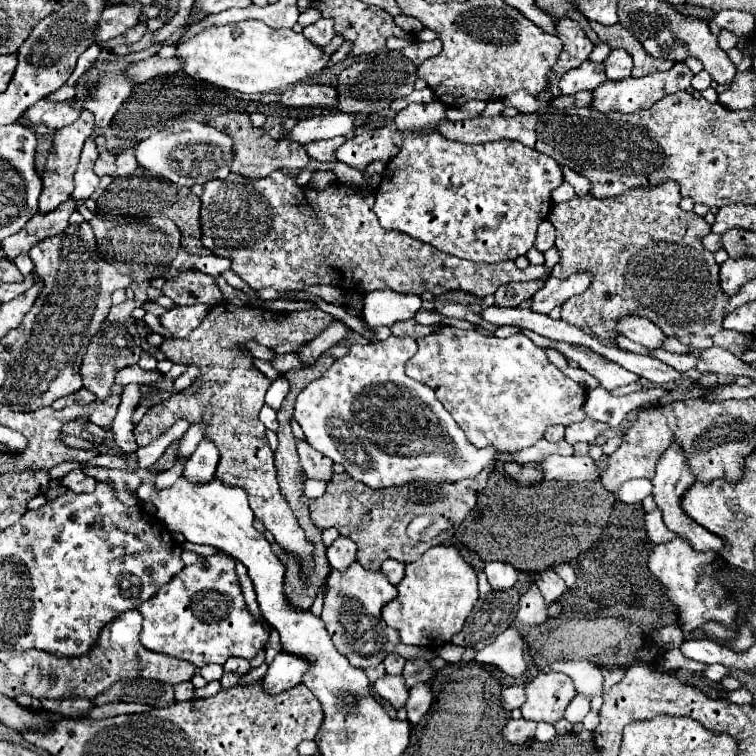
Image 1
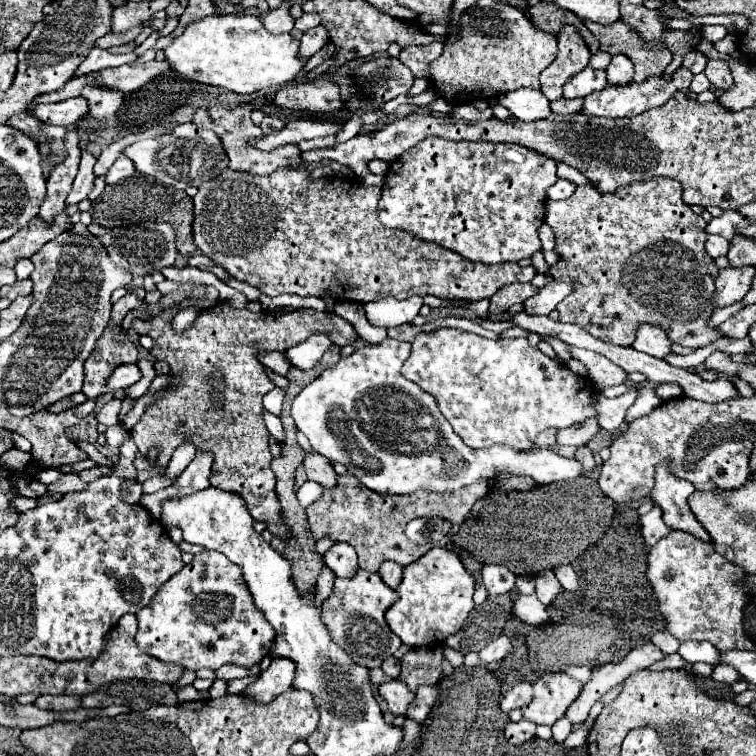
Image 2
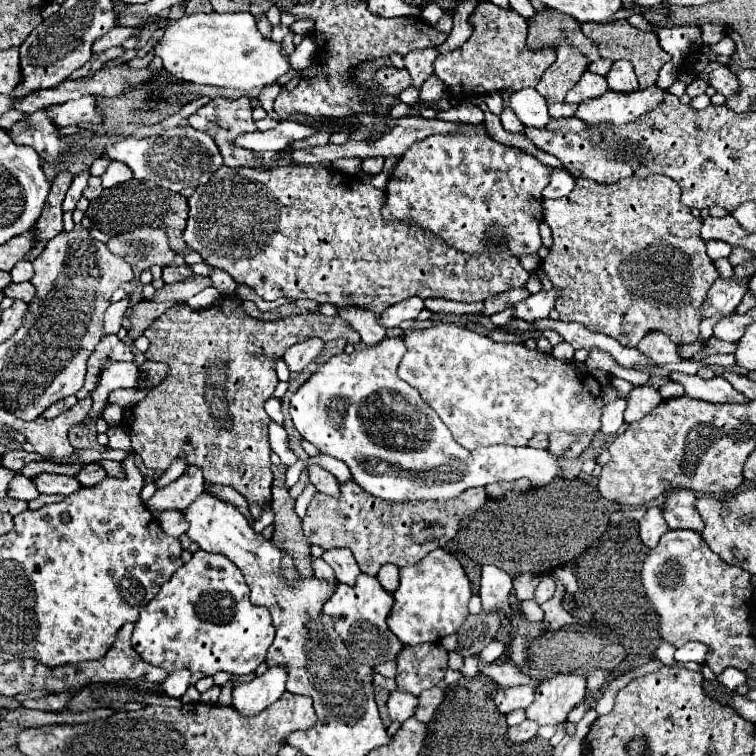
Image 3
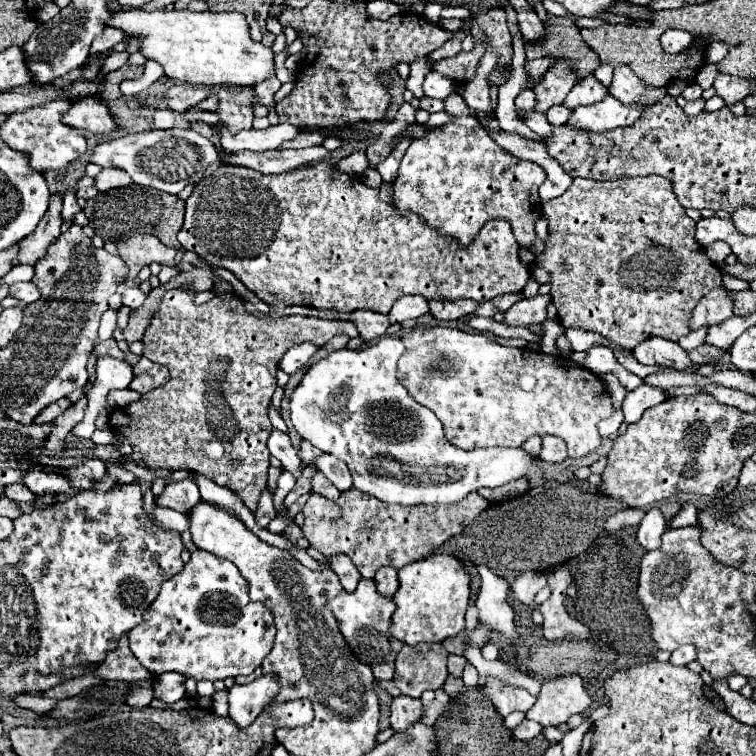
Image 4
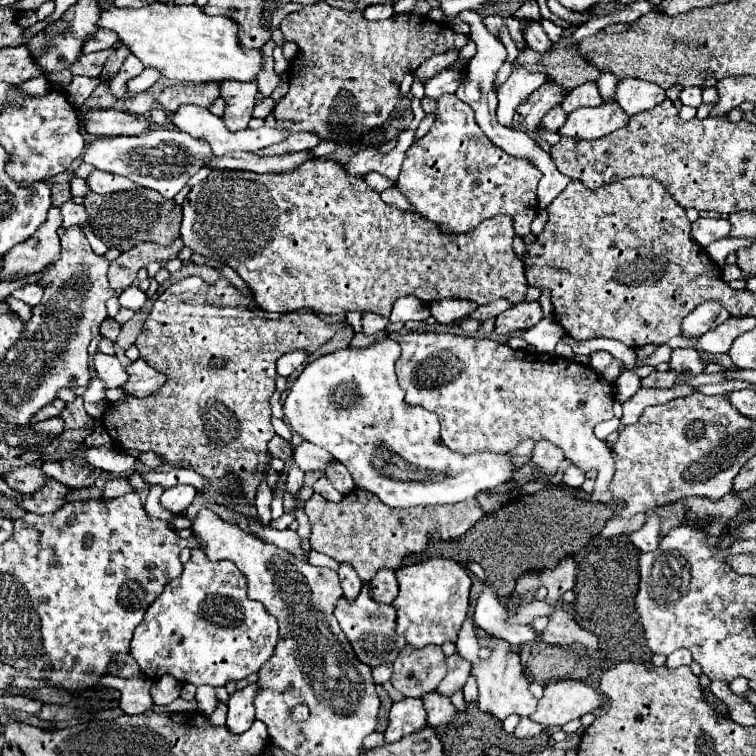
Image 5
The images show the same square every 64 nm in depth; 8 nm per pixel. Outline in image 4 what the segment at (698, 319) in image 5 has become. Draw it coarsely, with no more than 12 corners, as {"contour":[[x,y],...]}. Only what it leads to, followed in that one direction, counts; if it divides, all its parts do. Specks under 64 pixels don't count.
{"contour":[[712,288],[694,308],[692,330],[730,318],[732,292]]}

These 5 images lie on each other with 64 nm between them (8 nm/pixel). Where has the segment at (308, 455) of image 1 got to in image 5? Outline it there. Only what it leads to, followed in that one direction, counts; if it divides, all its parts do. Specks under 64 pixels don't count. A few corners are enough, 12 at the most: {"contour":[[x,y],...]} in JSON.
{"contour":[[318,478],[314,492],[330,502],[340,502],[342,494],[328,478]]}

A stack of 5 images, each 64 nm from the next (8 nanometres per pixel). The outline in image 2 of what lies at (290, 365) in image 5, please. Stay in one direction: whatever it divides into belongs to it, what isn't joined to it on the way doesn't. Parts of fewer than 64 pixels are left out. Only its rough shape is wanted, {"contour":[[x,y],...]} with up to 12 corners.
{"contour":[[318,334],[286,350],[300,370],[310,370],[332,346],[328,334]]}

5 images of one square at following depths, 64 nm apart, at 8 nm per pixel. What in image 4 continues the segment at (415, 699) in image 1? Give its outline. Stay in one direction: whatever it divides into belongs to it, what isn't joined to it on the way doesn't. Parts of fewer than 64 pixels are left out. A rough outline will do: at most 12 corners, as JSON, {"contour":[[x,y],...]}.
{"contour":[[426,690],[422,722],[432,726],[444,714],[450,696],[440,690]]}

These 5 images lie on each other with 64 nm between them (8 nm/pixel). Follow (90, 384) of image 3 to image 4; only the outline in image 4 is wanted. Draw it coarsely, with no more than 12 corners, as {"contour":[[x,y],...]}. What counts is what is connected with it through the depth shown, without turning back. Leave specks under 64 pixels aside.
{"contour":[[114,338],[94,346],[96,358],[112,356],[124,360],[124,352]]}

